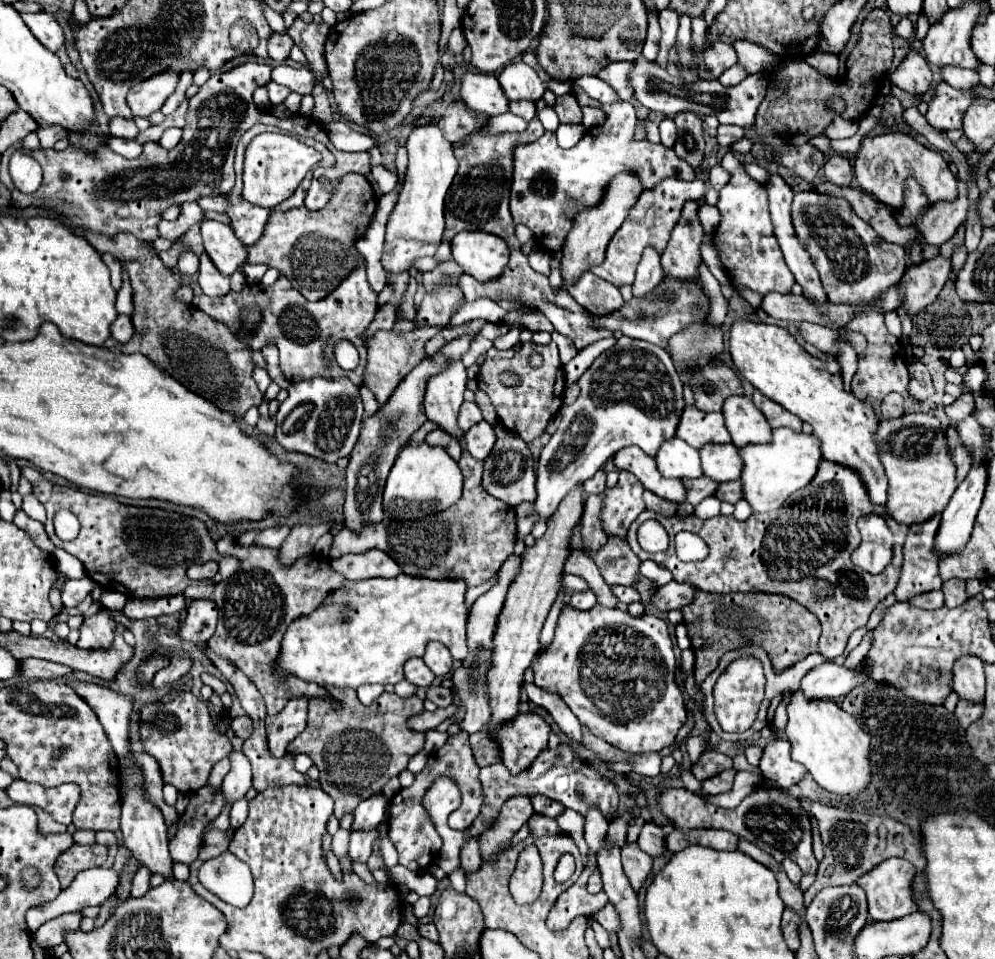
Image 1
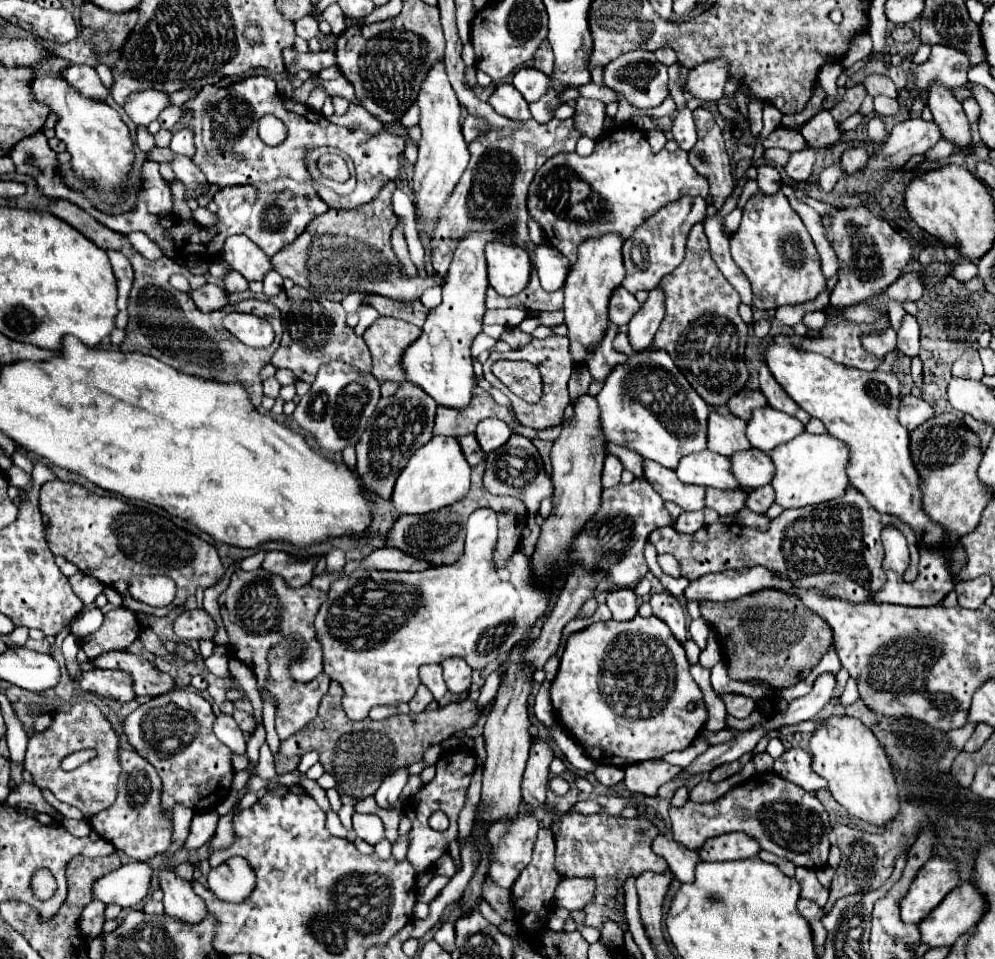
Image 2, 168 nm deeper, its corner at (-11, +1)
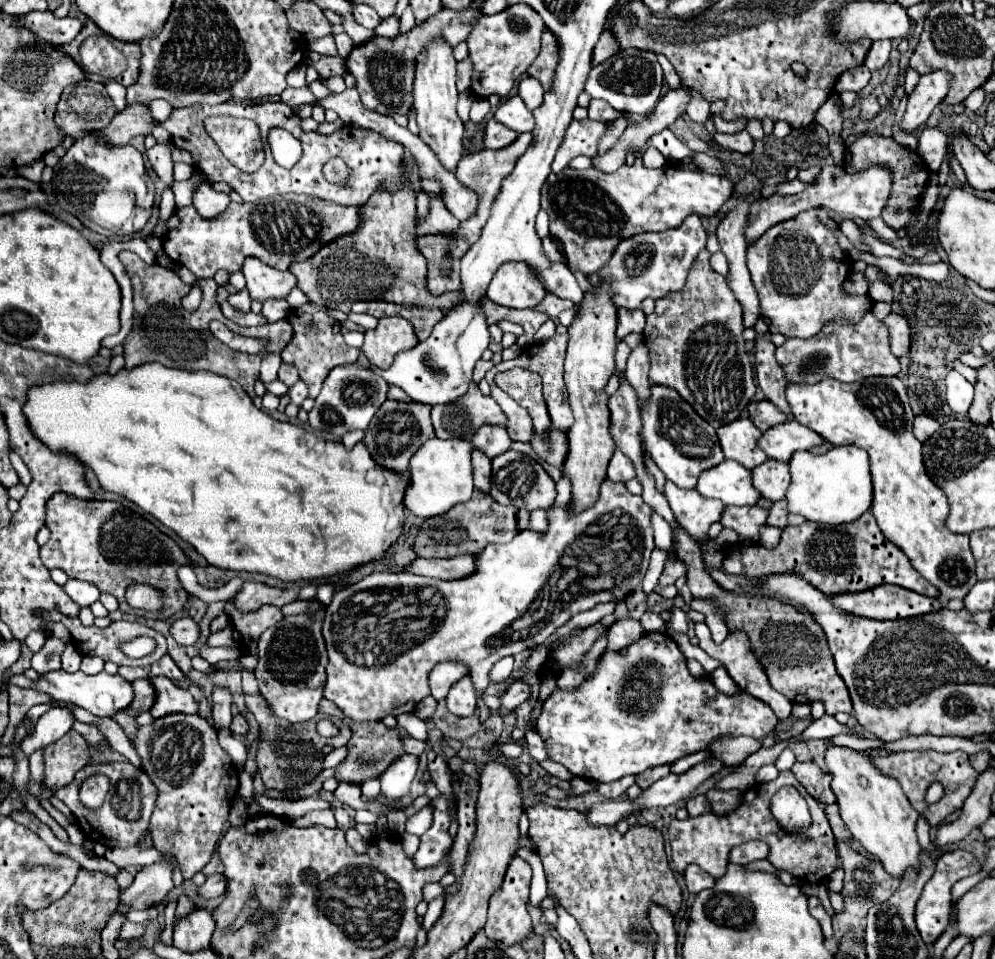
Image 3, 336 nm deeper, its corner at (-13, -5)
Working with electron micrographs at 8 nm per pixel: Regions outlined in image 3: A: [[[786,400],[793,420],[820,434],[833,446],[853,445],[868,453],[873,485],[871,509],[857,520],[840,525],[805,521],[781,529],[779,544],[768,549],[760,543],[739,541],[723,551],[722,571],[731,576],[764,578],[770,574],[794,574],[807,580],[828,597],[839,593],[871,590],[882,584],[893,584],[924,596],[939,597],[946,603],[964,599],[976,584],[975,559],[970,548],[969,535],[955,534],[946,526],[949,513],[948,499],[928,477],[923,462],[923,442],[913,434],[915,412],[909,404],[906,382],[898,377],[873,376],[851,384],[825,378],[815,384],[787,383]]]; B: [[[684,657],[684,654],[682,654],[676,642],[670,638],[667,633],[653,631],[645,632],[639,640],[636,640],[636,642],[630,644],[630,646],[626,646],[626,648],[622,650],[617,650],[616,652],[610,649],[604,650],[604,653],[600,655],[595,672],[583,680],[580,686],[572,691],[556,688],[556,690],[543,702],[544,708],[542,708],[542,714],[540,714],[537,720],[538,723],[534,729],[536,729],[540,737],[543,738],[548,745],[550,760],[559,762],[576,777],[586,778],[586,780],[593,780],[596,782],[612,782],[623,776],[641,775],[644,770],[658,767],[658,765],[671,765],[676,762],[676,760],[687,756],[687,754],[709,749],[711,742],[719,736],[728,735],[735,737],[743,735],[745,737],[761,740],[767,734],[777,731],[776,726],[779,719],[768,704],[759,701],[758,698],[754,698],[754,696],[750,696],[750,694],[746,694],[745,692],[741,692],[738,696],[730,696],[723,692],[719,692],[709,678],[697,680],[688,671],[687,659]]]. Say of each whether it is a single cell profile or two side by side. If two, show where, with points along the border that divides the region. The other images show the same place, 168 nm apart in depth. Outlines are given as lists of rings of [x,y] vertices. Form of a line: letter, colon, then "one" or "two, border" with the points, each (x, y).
A: two, border (870, 510), (882, 533), (900, 549), (909, 559), (910, 563), (934, 586), (939, 596)
B: one

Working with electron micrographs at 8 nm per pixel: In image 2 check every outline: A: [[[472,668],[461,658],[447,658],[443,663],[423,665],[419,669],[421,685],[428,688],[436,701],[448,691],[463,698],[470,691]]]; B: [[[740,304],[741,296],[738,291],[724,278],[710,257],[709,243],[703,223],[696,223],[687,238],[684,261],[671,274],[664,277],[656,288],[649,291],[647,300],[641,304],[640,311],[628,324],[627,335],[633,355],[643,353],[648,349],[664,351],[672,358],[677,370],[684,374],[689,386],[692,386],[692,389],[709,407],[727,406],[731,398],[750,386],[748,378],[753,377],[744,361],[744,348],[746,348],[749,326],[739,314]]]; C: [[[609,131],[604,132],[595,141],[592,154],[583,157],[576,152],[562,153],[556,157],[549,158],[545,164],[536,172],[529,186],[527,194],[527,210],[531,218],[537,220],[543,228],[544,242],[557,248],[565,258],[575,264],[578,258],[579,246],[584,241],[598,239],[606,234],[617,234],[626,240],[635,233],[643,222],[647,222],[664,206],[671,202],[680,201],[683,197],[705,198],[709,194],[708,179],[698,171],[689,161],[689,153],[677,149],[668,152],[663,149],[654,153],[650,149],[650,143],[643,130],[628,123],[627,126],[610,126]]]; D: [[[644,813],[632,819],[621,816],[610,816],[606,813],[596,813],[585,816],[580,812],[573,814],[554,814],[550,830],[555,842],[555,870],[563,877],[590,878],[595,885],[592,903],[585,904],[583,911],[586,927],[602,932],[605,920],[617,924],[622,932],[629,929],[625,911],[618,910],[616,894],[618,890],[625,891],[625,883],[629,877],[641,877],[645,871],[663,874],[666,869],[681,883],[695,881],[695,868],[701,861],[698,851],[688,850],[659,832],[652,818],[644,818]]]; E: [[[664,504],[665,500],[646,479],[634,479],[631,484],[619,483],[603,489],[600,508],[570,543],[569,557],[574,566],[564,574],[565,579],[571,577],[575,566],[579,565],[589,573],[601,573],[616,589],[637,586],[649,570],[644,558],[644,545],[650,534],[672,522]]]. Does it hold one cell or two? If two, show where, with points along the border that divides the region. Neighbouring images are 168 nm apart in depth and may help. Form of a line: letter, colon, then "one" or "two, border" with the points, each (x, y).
A: two, border (441, 663), (442, 676), (448, 690)
B: two, border (657, 287), (663, 300), (664, 312), (649, 348)
C: one
D: two, border (661, 833), (653, 840), (651, 845), (652, 849), (665, 861), (668, 868)
E: one

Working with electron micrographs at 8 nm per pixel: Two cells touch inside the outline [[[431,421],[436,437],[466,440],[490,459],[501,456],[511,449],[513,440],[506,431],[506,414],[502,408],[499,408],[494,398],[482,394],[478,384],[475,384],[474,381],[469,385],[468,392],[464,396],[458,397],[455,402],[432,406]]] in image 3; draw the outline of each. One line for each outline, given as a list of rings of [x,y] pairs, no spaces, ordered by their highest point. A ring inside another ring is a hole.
[[[474,381],[464,396],[455,402],[432,406],[431,421],[436,437],[472,442],[474,433],[484,425],[507,427],[507,416],[494,398],[484,396]]]
[[[484,425],[474,433],[471,444],[482,451],[483,455],[492,459],[510,450],[512,442],[506,428]]]

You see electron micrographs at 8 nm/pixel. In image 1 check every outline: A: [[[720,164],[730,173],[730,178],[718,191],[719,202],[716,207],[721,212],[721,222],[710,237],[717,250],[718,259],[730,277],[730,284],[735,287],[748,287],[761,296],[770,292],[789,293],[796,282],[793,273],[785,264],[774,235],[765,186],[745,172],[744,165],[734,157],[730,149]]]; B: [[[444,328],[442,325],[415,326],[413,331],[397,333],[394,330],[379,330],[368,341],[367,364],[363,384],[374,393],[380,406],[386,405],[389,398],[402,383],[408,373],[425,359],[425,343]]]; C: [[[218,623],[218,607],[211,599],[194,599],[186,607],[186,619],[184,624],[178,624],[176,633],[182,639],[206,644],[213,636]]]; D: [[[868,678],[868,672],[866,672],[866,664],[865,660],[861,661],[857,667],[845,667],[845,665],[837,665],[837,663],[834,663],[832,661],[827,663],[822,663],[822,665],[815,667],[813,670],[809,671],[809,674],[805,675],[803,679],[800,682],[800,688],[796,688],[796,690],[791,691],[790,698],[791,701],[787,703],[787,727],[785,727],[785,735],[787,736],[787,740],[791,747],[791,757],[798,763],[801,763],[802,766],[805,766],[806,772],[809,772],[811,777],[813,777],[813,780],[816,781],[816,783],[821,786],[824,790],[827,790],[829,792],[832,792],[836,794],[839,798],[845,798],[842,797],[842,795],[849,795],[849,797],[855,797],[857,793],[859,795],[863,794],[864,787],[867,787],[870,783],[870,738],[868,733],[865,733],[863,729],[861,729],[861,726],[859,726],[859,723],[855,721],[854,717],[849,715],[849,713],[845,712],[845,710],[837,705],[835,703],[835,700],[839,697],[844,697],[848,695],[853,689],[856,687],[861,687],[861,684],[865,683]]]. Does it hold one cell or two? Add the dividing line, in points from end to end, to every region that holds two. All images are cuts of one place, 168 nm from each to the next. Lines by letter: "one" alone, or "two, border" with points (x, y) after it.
A: one
B: one
C: one
D: two, border (800, 687), (809, 698), (830, 698), (834, 700)

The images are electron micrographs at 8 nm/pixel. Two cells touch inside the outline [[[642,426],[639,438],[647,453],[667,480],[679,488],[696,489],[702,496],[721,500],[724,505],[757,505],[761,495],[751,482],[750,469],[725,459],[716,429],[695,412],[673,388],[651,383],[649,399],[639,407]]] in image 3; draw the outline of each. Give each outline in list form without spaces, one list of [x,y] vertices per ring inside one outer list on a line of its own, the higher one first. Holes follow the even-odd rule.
[[[651,383],[649,399],[639,407],[639,411],[642,422],[639,438],[643,451],[663,476],[679,488],[695,489],[698,475],[725,459],[716,429],[702,419],[673,388]]]
[[[724,459],[698,475],[695,489],[702,496],[721,500],[731,507],[754,507],[761,498],[751,482],[750,469],[730,459]]]

